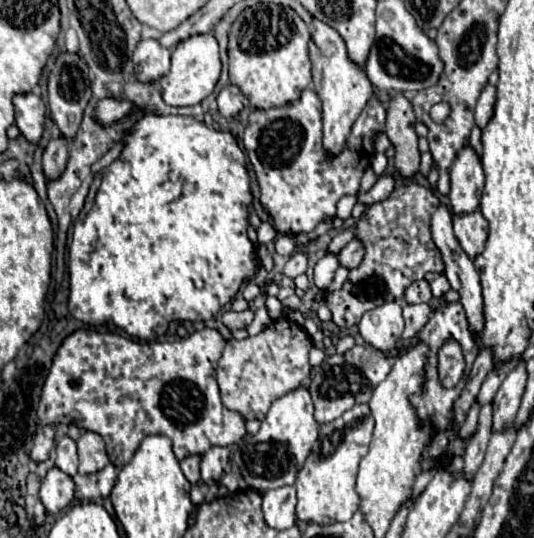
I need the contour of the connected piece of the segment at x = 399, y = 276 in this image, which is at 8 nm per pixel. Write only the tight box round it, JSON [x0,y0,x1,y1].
[327,180,443,328]

